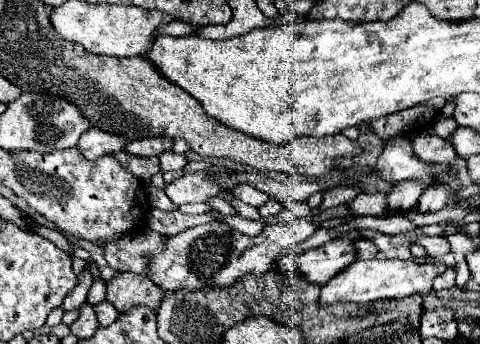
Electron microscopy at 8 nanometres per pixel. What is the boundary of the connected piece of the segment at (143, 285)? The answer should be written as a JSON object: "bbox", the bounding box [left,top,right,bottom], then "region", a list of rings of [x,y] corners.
{"bbox":[106,273,166,313],"region":[[[116,273],[110,281],[106,281],[106,301],[112,303],[118,313],[128,313],[138,305],[156,311],[164,295],[166,291],[158,287],[148,275]]]}

